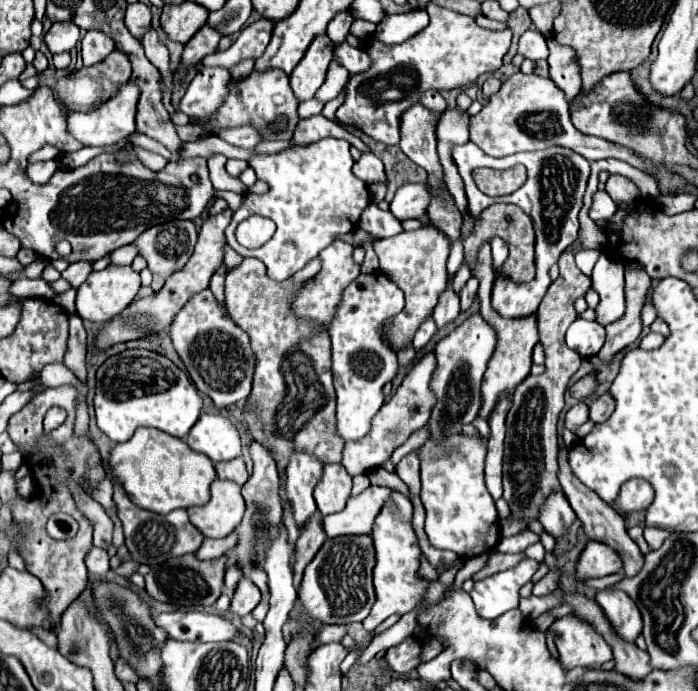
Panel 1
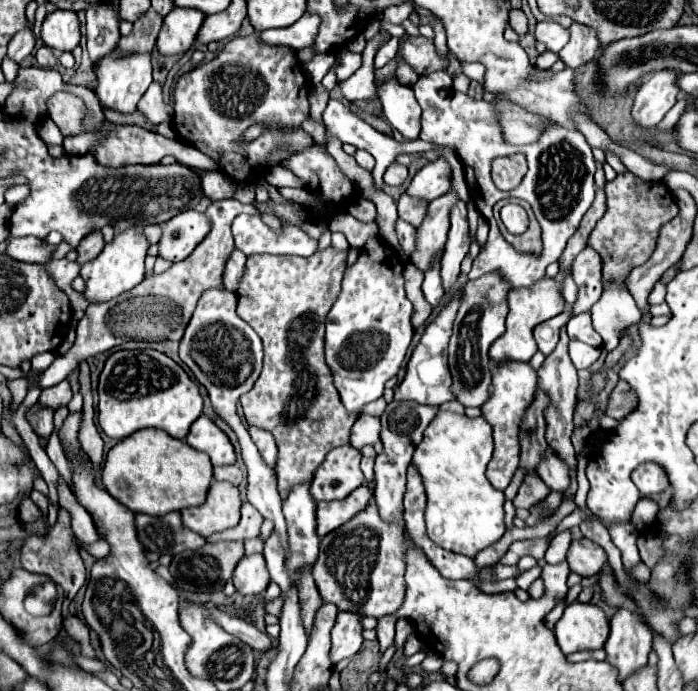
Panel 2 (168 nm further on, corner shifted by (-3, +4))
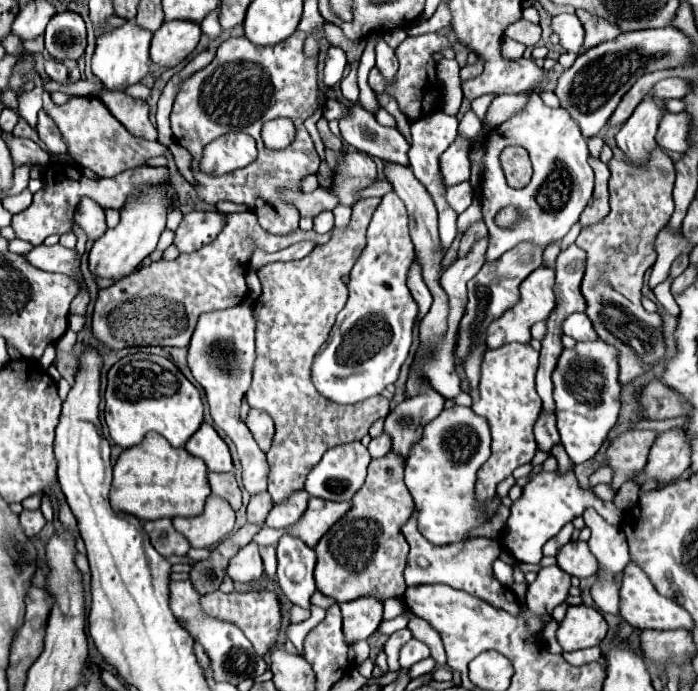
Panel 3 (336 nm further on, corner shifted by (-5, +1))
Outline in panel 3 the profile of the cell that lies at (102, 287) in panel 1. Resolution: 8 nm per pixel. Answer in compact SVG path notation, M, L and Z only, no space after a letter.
M171 183L163 185L143 185L137 193L127 197L127 205L121 209L121 221L117 227L107 229L99 241L93 243L89 251L89 269L97 277L111 277L121 279L131 275L139 263L155 251L161 231L165 229L167 213L177 209L177 191Z

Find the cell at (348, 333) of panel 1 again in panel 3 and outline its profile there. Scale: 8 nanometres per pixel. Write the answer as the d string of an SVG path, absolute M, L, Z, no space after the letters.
M395 193L385 195L369 223L367 245L365 245L361 257L357 259L355 267L349 273L347 305L337 315L337 323L333 325L333 331L331 331L327 343L319 349L319 353L313 359L311 381L323 397L327 397L335 403L345 403L345 405L359 403L373 395L379 395L387 385L397 381L399 369L409 355L409 349L413 343L413 325L415 325L415 315L417 315L417 303L407 289L407 273L409 273L411 261L415 257L407 225L409 225L409 217L407 217L407 209L405 209L403 201Z

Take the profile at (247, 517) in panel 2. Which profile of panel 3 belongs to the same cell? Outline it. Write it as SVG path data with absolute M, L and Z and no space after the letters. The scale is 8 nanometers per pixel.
M257 493L255 497L251 497L249 505L247 505L247 521L249 523L265 523L267 513L271 511L271 495L269 493Z

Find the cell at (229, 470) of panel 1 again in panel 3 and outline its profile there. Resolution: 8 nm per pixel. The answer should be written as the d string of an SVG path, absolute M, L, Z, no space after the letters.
M209 473L209 485L211 493L229 501L235 511L241 507L241 489L233 473Z

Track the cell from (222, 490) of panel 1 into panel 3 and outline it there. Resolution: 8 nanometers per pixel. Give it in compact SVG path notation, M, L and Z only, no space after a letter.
M207 497L205 509L197 517L175 517L173 527L191 543L191 547L215 547L235 525L235 511L221 497Z

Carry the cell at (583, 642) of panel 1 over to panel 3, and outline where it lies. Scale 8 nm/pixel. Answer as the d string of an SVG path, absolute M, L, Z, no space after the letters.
M571 605L557 629L557 641L563 651L589 649L603 641L607 635L607 623L595 607Z

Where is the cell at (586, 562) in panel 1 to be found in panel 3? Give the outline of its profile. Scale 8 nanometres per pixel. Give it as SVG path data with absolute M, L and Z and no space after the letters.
M569 541L567 545L563 545L557 551L555 559L557 559L557 565L565 573L575 575L579 579L585 579L585 577L597 573L595 555L589 551L589 547L585 545L585 541Z

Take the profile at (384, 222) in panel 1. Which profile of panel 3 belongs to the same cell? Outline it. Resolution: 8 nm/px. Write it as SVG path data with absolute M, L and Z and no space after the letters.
M417 261L413 263L413 267L411 267L411 271L409 271L407 285L409 285L409 289L411 289L413 299L415 299L415 301L417 301L417 305L419 305L417 321L421 321L421 319L427 315L427 311L429 311L429 307L431 307L433 297L431 297L431 293L429 293L429 289L427 289L425 281L423 281L423 277L421 277L421 267L419 267L419 263L417 263Z

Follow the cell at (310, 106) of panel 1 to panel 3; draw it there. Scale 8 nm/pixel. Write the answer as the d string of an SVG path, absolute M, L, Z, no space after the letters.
M329 47L325 55L325 69L323 69L323 83L327 87L333 87L343 79L343 71L347 67L345 53L339 47Z

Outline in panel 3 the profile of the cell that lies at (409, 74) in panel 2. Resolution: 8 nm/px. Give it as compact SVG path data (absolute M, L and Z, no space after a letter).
M425 33L419 37L407 37L395 49L395 55L399 61L399 71L395 75L395 81L387 83L378 68L374 67L369 73L368 83L375 93L391 95L397 101L401 113L409 119L409 123L415 123L415 121L419 121L419 117L433 113L441 101L443 85L437 79L437 63L433 59L433 55L441 53L443 49L451 49L451 43L443 33Z

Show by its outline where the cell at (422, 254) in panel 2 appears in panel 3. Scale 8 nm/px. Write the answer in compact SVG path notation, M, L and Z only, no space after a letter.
M463 181L459 185L453 185L447 189L447 203L457 211L465 211L469 205L471 205L471 199L473 199L473 187L469 181Z

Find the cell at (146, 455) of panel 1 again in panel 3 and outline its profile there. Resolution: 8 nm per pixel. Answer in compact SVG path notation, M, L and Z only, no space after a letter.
M147 433L141 445L125 449L113 467L111 507L131 513L141 521L163 517L195 517L203 511L209 497L207 467L185 449L175 449L157 433Z

